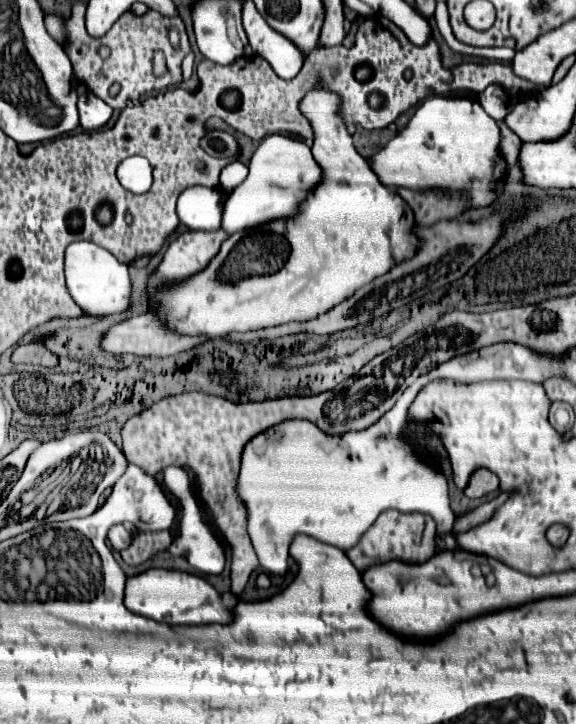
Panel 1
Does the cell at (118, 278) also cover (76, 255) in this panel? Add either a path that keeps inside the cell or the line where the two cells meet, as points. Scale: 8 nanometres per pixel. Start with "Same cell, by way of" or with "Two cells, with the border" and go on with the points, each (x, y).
Same cell, by way of (97, 271)

